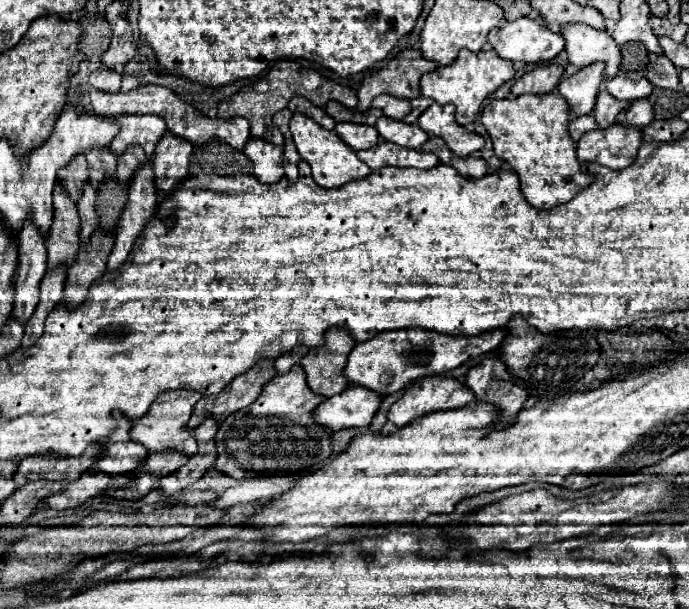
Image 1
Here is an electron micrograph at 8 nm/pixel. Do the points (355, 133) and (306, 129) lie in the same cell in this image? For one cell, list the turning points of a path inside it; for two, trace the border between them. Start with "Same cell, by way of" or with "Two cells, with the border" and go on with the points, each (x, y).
Two cells, with the border (334, 129), (334, 132), (336, 132), (336, 134), (346, 144), (348, 144), (348, 146), (350, 146), (352, 150), (356, 151)

